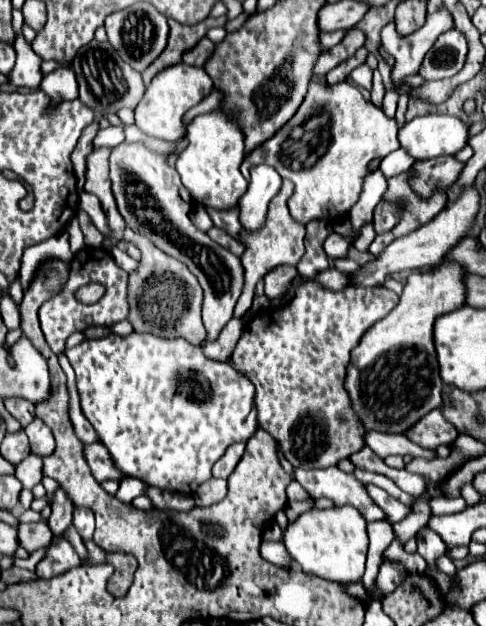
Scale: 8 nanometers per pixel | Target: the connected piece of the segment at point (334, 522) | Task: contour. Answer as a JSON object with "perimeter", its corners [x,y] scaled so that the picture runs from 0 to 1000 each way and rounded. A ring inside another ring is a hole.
{"perimeter":[[[675,812],[675,815],[634,815],[613,824],[609,834],[593,837],[584,850],[584,872],[597,891],[621,907],[630,917],[650,917],[667,927],[724,933],[741,930],[753,901],[757,882],[757,853],[749,824],[724,812]]]}

